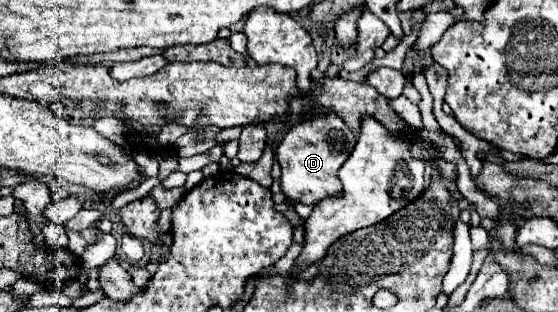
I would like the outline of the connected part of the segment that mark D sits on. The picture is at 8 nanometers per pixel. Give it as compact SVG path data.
M317 116L315 120L305 120L295 124L277 146L277 162L281 166L281 190L289 200L313 206L323 198L339 194L337 170L347 160L357 138L343 124L341 116Z

